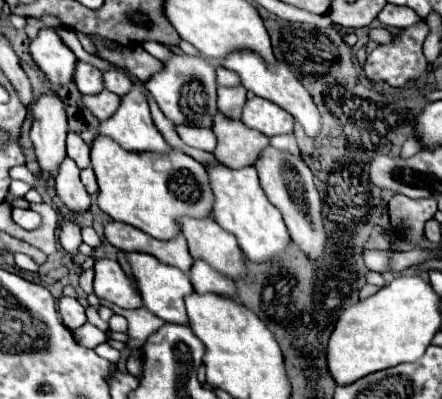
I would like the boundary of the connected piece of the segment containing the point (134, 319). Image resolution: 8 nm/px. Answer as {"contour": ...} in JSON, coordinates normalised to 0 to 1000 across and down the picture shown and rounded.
{"contour":[[[231,749],[231,767],[240,767],[260,787],[281,789],[290,799],[290,855],[285,855],[285,877],[274,880],[274,900],[265,910],[265,920],[285,930],[285,905],[292,895],[292,880],[299,875],[317,875],[326,865],[326,855],[335,850],[335,840],[344,840],[353,825],[362,825],[371,815],[371,805],[353,789],[344,789],[330,769],[317,774],[285,777]]]}

